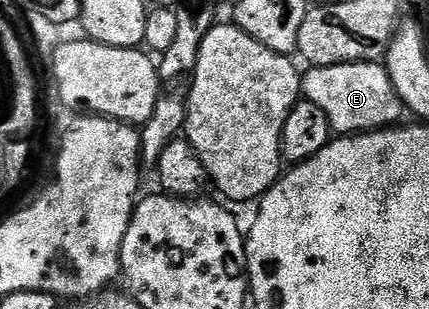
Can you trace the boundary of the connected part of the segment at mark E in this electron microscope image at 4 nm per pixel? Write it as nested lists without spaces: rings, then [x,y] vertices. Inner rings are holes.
[[[345,62],[335,66],[315,66],[302,74],[305,101],[316,104],[338,136],[385,130],[403,121],[404,107],[398,99],[385,65],[378,62]]]

